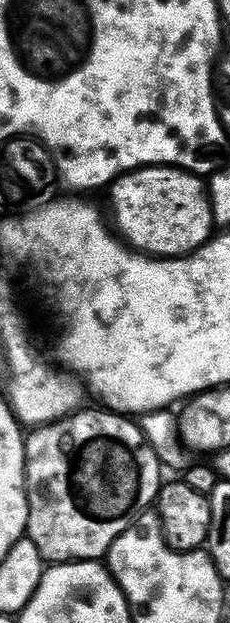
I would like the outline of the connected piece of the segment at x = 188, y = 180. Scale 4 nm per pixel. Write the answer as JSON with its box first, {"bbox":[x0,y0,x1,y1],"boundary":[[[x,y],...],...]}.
{"bbox":[111,166,214,258],"boundary":[[[149,166],[128,172],[111,185],[112,212],[116,215],[115,227],[120,227],[119,235],[135,251],[153,258],[179,258],[196,252],[204,247],[214,236],[212,222],[212,201],[208,198],[208,189],[201,177],[175,166]]]}

